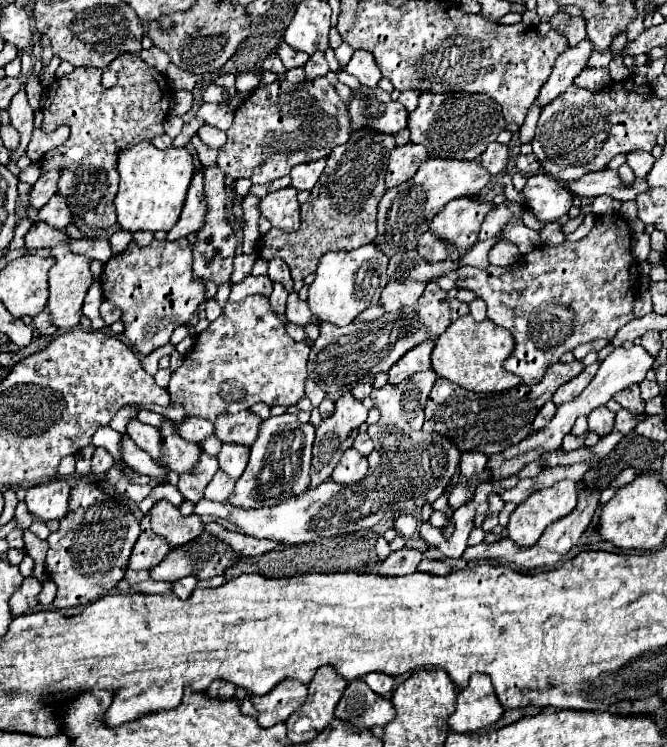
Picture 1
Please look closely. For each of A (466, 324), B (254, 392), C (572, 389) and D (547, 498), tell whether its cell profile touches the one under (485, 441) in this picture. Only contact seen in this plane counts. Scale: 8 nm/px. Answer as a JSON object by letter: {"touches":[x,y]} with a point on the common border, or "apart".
{"A":{"touches":[477,392]},"B":"apart","C":{"touches":[566,382]},"D":"apart"}

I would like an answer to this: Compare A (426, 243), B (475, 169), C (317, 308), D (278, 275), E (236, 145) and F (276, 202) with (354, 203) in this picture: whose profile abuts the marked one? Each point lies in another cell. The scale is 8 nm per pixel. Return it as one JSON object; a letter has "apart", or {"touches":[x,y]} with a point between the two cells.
{"A":"apart","B":{"touches":[376,214]},"C":{"touches":[339,249]},"D":{"touches":[287,266]},"E":{"touches":[339,144]},"F":{"touches":[293,231]}}

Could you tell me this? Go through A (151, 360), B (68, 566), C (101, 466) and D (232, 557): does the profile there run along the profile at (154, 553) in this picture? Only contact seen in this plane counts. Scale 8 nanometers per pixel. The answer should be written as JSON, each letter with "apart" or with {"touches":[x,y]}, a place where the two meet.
{"A":"apart","B":{"touches":[134,544]},"C":"apart","D":{"touches":[161,561]}}

